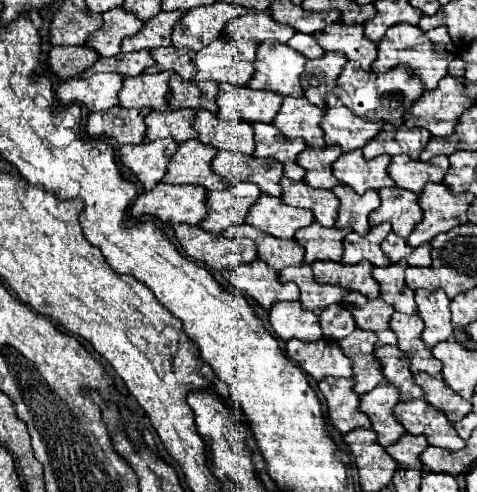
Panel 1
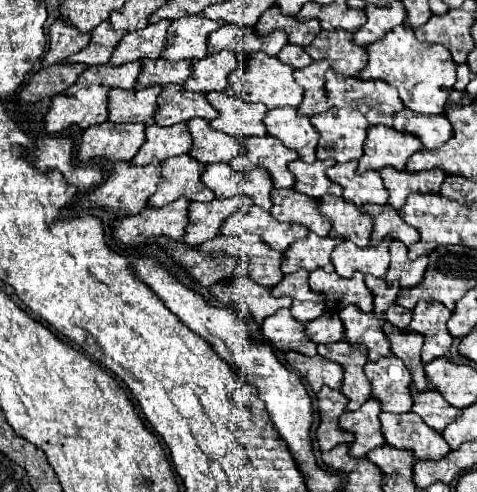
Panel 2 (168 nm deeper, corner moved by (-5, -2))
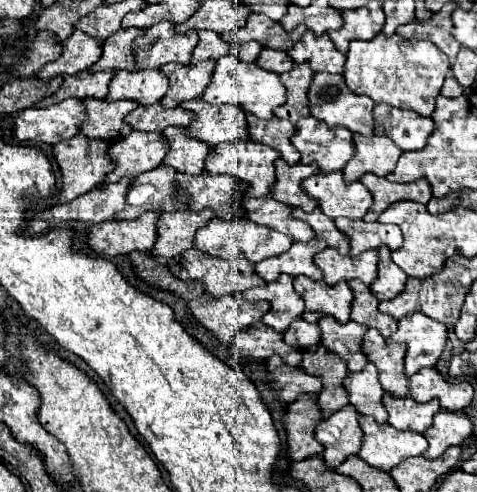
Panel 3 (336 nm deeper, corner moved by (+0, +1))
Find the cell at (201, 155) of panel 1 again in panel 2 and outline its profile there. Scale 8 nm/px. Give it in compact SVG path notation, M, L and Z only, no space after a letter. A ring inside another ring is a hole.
M174 156L162 162L161 179L157 191L148 199L147 206L161 208L174 198L186 196L190 200L210 202L214 192L202 184L202 172L206 164L188 156ZM164 192L164 194L162 194Z

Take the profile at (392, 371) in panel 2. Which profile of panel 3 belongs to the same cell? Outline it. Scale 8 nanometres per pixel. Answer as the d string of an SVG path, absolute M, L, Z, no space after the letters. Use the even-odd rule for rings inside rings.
M367 363L363 371L349 373L343 379L343 387L349 395L349 403L359 415L371 415L377 423L385 423L385 407L381 405L383 389L375 365Z

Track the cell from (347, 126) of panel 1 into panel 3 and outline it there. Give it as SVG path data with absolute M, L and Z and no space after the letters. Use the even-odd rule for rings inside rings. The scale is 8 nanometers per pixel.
M305 117L301 121L295 123L295 135L291 137L291 143L297 147L297 151L301 153L301 163L303 165L311 165L315 163L319 167L319 173L333 173L333 171L341 171L349 157L353 155L353 141L347 129L329 129L325 123L317 121L315 117Z

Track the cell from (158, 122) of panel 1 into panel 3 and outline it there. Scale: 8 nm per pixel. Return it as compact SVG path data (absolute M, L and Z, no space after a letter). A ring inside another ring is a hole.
M129 133L129 137L113 143L109 147L109 157L115 163L115 169L105 177L105 183L119 181L121 177L137 177L145 171L151 171L161 165L165 157L165 143L161 141L161 133Z

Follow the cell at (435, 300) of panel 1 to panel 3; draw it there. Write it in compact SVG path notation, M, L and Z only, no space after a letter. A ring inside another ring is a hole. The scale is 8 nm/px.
M411 313L397 323L397 331L387 341L407 345L405 375L411 377L425 367L435 367L447 341L447 327L423 313Z

